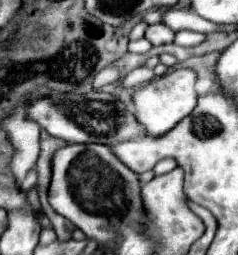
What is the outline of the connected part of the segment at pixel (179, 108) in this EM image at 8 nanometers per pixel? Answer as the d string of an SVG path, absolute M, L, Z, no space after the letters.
M178 68L178 70L170 70L160 78L152 78L148 84L144 84L132 94L132 102L136 108L134 116L142 124L144 136L152 136L152 138L164 136L194 110L196 106L194 84L196 84L196 74L188 68Z

